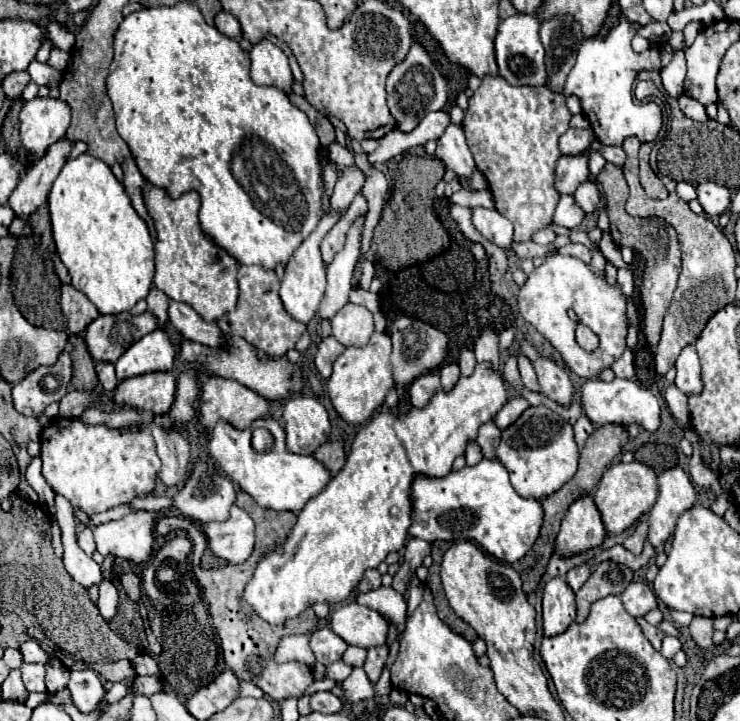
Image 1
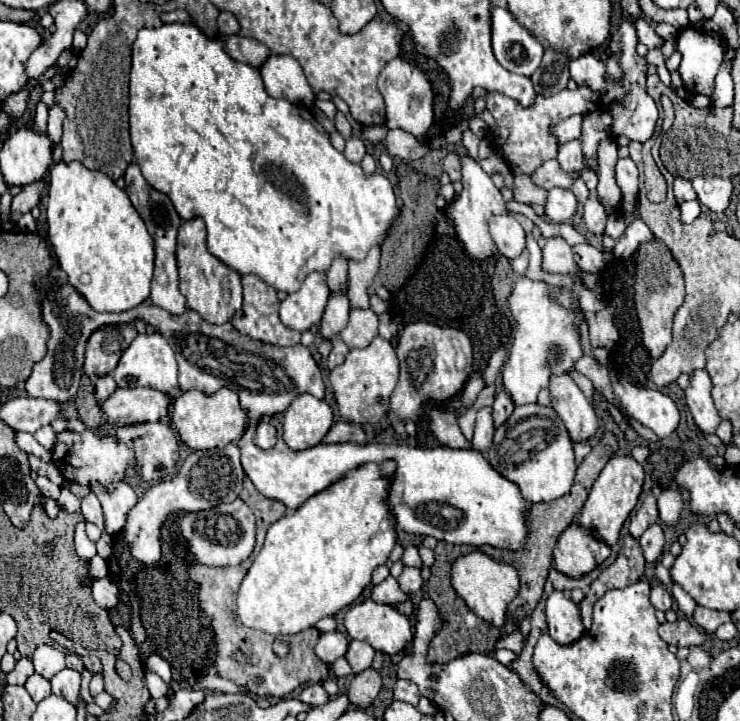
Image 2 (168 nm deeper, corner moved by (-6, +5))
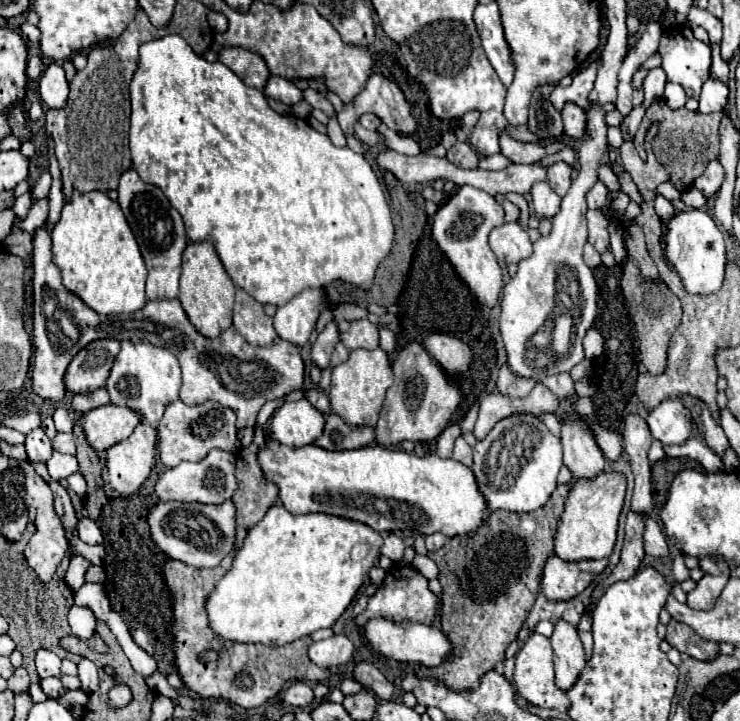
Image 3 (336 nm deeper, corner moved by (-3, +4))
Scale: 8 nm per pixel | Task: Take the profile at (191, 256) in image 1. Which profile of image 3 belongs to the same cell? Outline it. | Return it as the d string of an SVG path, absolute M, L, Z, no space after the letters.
M189 243L183 253L179 301L181 301L181 307L187 319L203 337L209 337L209 339L219 337L225 329L233 325L231 317L233 317L233 305L235 305L235 291L237 287L227 275L213 245L211 243Z

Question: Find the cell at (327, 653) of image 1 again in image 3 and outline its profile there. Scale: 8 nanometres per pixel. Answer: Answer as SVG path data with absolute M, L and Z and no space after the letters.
M333 635L309 647L309 659L317 667L343 665L351 659L351 655L353 655L353 643L345 635Z

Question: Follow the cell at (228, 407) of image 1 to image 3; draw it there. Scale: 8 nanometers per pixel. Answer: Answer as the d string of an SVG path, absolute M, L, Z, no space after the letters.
M175 401L167 405L163 419L157 427L157 459L165 467L175 467L181 461L201 461L211 449L235 451L237 449L237 427L235 413L215 401L205 401L201 405L185 405Z

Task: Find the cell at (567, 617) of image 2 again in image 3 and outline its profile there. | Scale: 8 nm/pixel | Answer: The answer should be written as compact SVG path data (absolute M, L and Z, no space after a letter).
M563 619L555 623L551 643L553 643L553 661L555 661L555 685L567 691L575 685L587 663L583 643L577 635L577 629L565 623Z

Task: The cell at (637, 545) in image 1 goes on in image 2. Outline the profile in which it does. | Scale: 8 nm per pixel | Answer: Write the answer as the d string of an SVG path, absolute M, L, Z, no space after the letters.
M652 492L646 496L646 500L640 504L640 508L636 510L636 516L630 522L630 536L632 538L640 538L642 532L654 524L658 520L658 508L656 508L656 500L652 496Z

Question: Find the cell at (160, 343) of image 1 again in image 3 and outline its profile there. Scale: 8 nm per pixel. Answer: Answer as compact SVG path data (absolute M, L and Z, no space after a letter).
M131 341L121 343L121 351L113 361L113 367L105 385L113 405L127 407L139 413L141 419L151 427L157 427L165 407L179 399L179 387L181 387L181 369L173 353L161 347L155 347L151 343L131 343Z

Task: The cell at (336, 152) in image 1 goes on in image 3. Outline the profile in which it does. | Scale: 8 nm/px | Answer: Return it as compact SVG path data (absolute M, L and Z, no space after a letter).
M303 89L303 99L305 99L313 109L321 109L321 111L325 111L329 117L335 115L333 105L331 105L321 93L317 93L317 91L313 91L313 89Z

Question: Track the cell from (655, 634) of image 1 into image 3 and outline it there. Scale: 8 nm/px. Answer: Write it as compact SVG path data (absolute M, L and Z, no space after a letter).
M671 619L667 625L667 641L671 647L675 647L681 653L687 653L699 661L713 661L719 653L717 643L695 635L695 631L691 627L687 627L685 623L679 623L675 619Z

